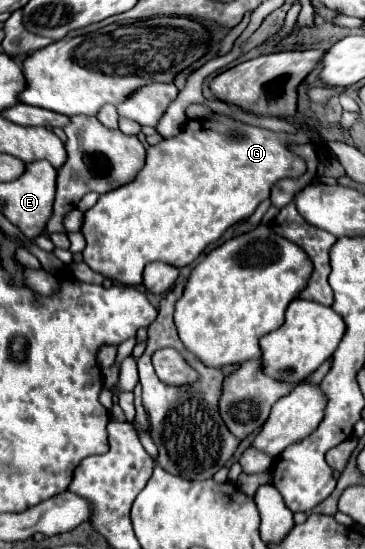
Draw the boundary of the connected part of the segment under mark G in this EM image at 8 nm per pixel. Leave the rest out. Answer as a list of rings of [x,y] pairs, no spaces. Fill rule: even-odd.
[[[216,114],[214,122],[190,120],[188,128],[184,128],[178,136],[162,140],[160,144],[146,150],[146,162],[132,182],[102,194],[98,202],[84,212],[84,262],[92,270],[124,286],[142,284],[142,270],[150,262],[164,262],[176,268],[188,266],[208,244],[216,242],[230,226],[250,218],[258,204],[270,196],[270,186],[274,182],[282,178],[298,178],[306,172],[304,160],[286,150],[286,142],[306,144],[312,136],[316,134],[308,132],[306,128],[300,128],[298,134],[290,136],[262,130],[256,126],[246,126],[220,114]]]

